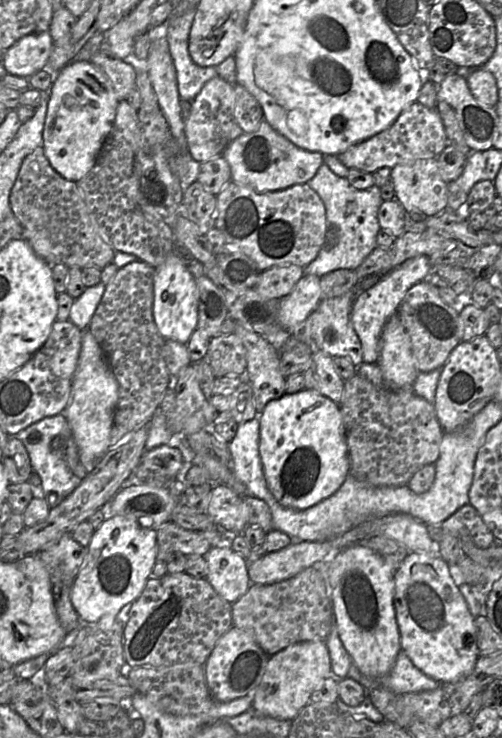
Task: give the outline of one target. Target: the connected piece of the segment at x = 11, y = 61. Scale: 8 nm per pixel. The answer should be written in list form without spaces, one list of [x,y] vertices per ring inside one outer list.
[[[48,30],[25,35],[5,51],[3,66],[11,75],[29,78],[46,68],[52,46]]]

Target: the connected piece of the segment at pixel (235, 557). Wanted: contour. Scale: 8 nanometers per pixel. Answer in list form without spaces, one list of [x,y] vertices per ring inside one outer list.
[[[230,545],[211,547],[202,556],[207,564],[206,580],[230,604],[237,602],[252,583],[246,559]]]

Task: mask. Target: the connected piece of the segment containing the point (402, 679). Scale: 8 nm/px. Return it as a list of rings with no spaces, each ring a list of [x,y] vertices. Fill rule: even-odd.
[[[402,650],[398,653],[392,669],[384,676],[366,677],[352,661],[346,677],[360,682],[366,690],[386,688],[395,694],[429,691],[441,684],[419,670]]]

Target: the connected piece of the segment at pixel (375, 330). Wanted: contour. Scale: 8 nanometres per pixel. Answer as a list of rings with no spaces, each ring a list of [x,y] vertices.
[[[419,255],[406,260],[383,275],[375,285],[356,295],[350,319],[361,341],[364,363],[377,363],[380,356],[381,334],[386,322],[394,314],[399,315],[399,307],[407,291],[418,282],[425,280],[431,271],[432,265],[429,258],[425,255]]]

